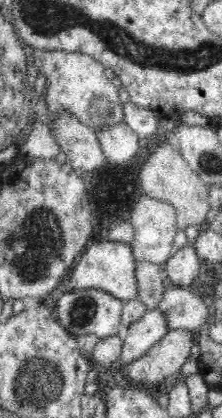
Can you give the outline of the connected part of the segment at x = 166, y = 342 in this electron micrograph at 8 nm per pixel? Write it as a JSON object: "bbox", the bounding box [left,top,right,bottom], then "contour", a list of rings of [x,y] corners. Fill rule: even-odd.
{"bbox":[126,330,194,387],"contour":[[[169,330],[146,355],[126,364],[127,375],[135,381],[149,382],[153,387],[163,379],[180,380],[181,367],[191,356],[194,342],[193,333],[188,330]]]}

